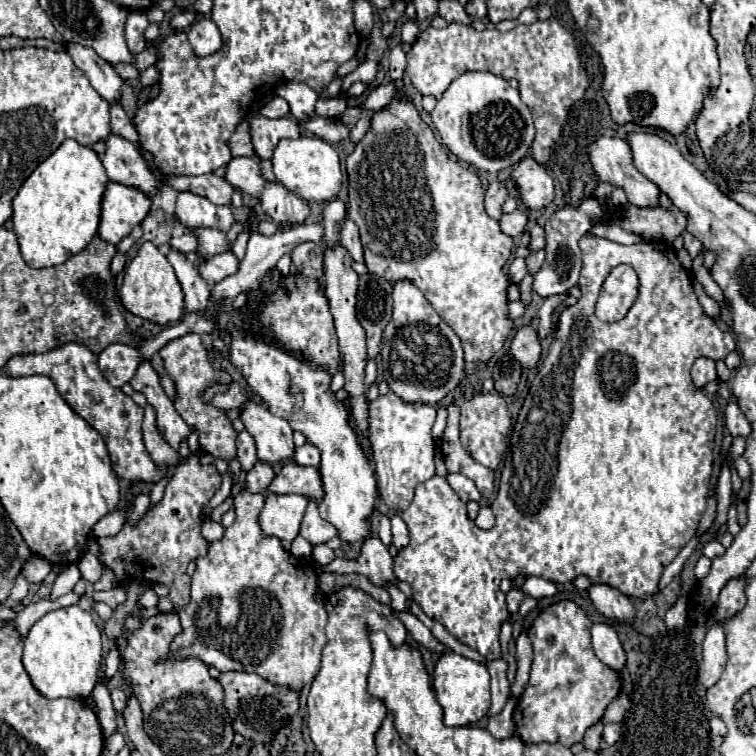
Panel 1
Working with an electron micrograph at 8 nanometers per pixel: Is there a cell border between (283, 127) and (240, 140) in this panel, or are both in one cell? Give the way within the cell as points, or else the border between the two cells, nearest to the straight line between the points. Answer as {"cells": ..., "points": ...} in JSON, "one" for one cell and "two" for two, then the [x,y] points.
{"cells":"two","points":[[248,118],[250,138],[256,156]]}

